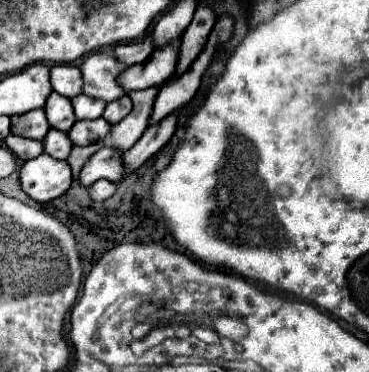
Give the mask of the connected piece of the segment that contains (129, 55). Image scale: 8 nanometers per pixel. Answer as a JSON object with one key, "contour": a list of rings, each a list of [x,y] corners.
{"contour":[[[148,35],[142,43],[122,43],[122,45],[116,45],[114,47],[114,57],[124,63],[126,67],[130,65],[138,65],[142,61],[146,61],[154,51],[154,45],[152,45],[152,37]]]}

